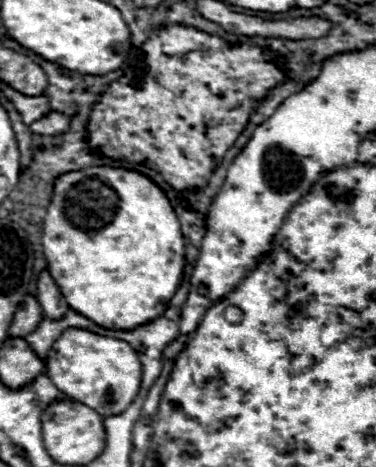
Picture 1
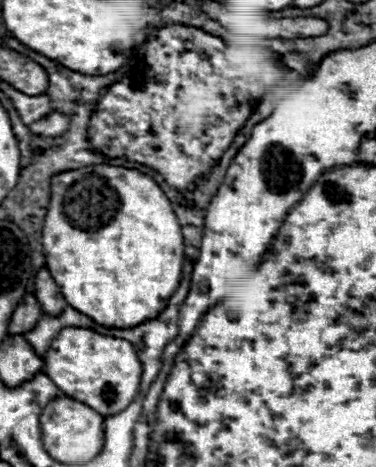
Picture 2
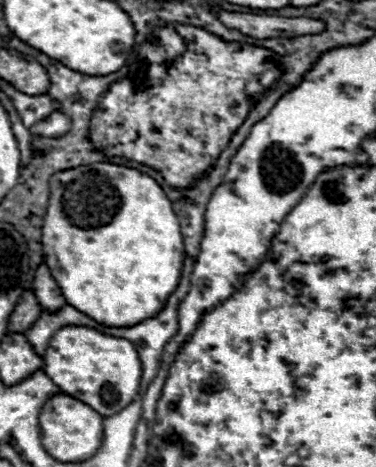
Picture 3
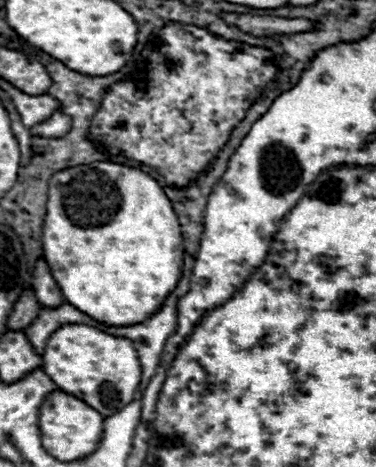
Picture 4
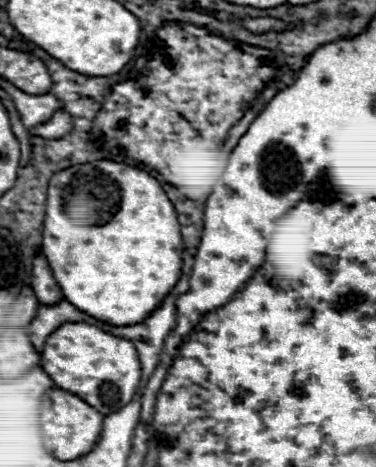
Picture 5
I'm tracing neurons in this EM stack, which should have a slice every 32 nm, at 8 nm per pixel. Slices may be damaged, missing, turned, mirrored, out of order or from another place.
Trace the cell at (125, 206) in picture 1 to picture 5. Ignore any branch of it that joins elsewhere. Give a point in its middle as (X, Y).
(112, 239)

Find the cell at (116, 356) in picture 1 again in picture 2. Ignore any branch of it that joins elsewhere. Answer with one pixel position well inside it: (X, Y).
(104, 372)

